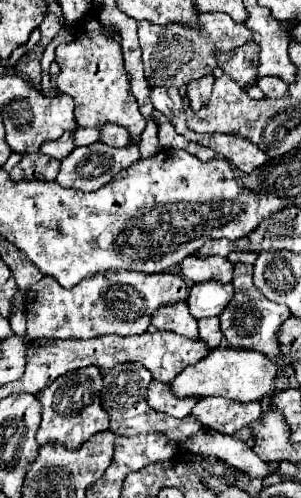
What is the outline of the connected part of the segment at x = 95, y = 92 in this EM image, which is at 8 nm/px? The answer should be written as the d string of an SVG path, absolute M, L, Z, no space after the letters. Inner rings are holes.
M85 16L81 22L83 30L79 32L79 36L73 42L57 46L55 62L59 64L59 74L51 78L51 84L59 90L59 94L73 96L75 118L79 126L99 128L103 124L119 124L127 128L129 134L135 138L143 132L145 120L139 112L137 100L131 94L129 78L123 68L121 46L111 34L103 32L103 26L99 24L97 16Z

